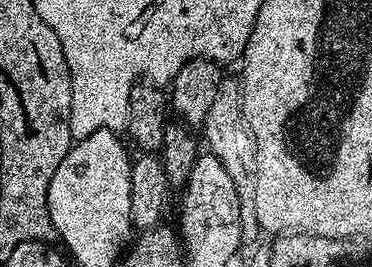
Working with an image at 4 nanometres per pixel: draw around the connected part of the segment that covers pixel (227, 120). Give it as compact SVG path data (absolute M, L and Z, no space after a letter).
M223 81L218 87L216 100L212 100L212 108L208 108L208 116L204 116L200 133L206 137L205 149L212 153L224 164L232 180L238 184L238 201L240 206L241 237L259 237L258 221L254 215L254 179L252 177L252 162L254 157L254 139L250 137L250 129L242 118L240 107L240 86L237 81Z

